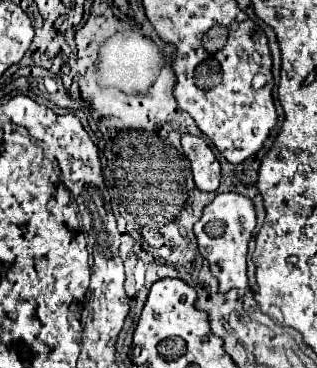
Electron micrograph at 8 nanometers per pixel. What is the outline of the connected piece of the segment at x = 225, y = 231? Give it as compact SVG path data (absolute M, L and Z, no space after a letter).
M219 193L209 205L205 205L201 219L193 227L199 253L209 261L209 269L219 281L219 293L227 293L229 289L247 289L247 243L249 239L241 231L243 229L241 217L255 217L251 199L239 193Z

